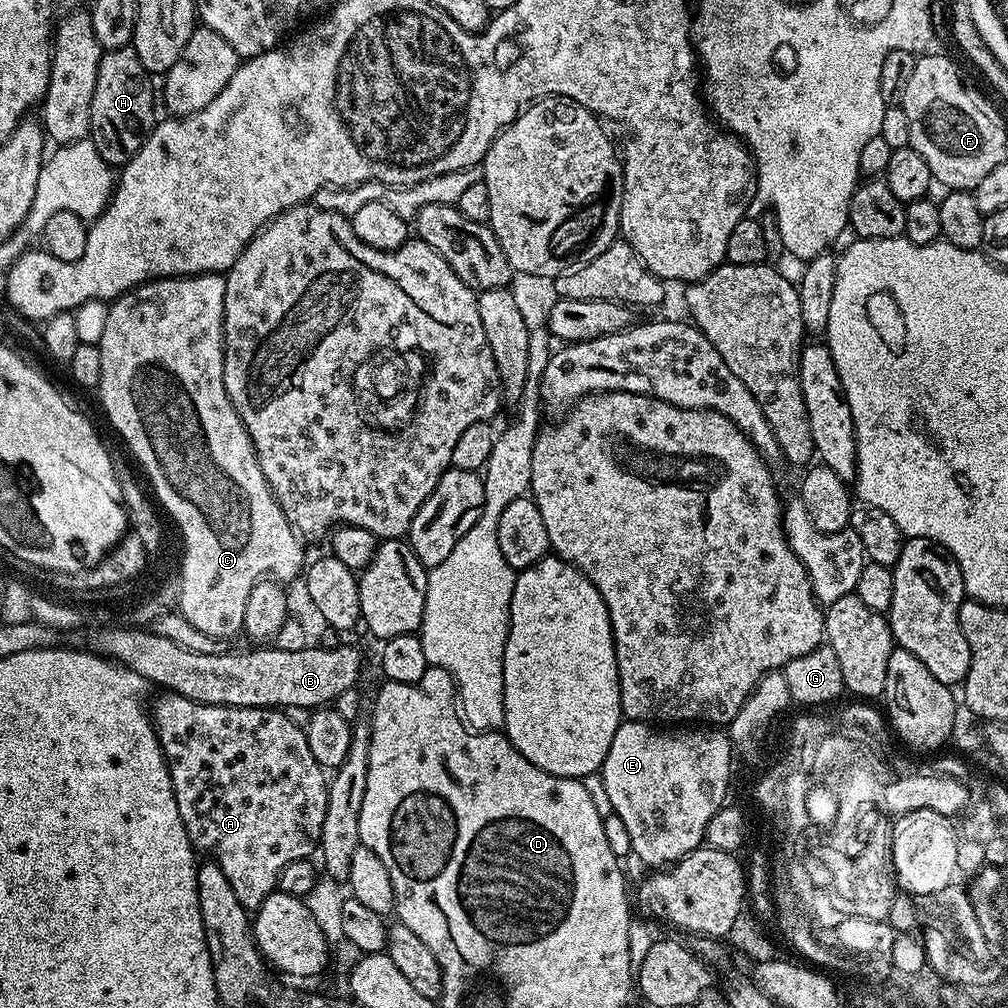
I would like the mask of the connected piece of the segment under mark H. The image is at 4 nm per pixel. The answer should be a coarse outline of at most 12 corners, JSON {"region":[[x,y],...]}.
{"region":[[132,47],[101,55],[90,138],[127,164],[158,123]]}

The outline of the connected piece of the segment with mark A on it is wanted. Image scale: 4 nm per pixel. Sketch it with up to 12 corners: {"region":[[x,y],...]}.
{"region":[[160,694],[197,853],[245,910],[317,851],[329,777],[283,710]]}

